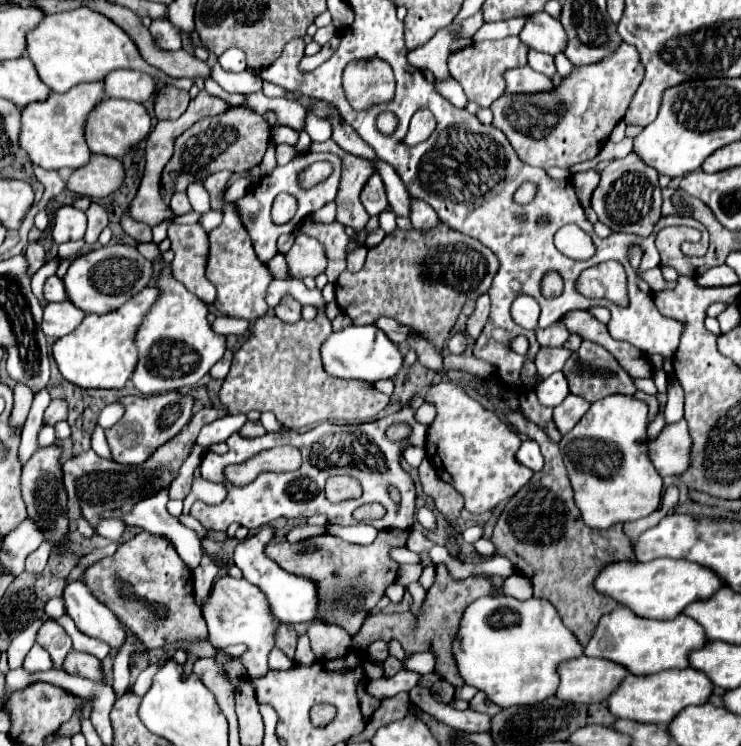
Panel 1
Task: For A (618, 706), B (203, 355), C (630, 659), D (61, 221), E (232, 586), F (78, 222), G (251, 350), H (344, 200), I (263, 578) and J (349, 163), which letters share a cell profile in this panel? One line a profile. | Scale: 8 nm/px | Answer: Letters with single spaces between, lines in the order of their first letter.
A
B
C
D F
E
G
H J
I

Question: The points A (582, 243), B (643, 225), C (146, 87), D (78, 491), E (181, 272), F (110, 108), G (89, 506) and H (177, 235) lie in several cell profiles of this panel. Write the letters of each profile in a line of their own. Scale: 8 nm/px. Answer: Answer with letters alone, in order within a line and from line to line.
A
B
C
D G
E H
F

